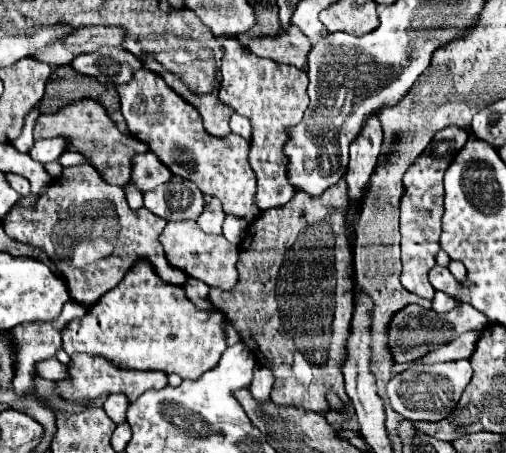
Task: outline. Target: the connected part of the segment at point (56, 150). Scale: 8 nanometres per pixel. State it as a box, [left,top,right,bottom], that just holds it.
[29,135,69,163]

